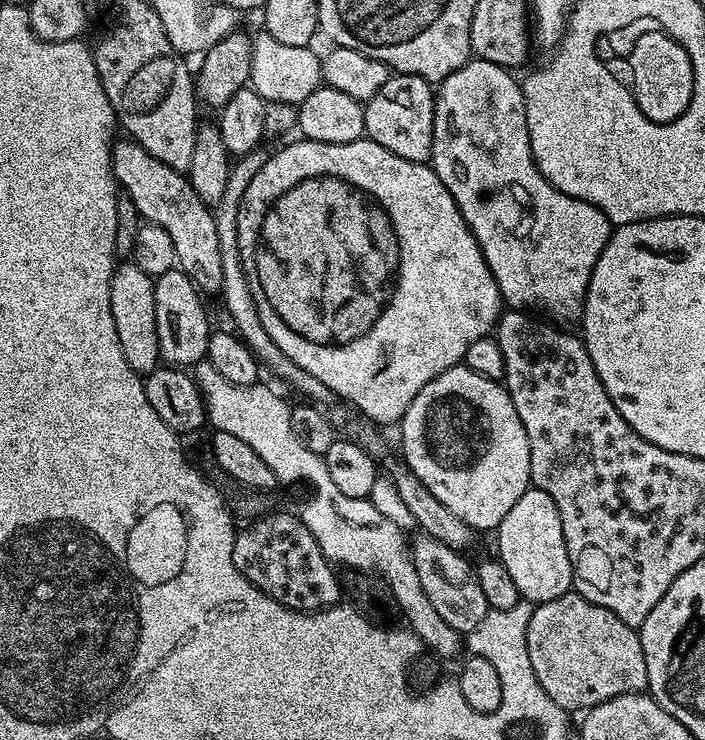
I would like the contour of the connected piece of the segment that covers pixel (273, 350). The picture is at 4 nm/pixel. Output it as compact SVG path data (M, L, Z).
M259 151L249 152L248 155L231 161L232 169L226 178L226 190L220 201L214 205L214 215L218 226L218 254L222 258L222 282L218 296L219 299L224 299L224 308L228 311L229 318L232 319L233 325L231 324L231 327L236 335L256 355L256 359L267 371L269 368L274 375L281 376L288 384L293 384L304 395L301 397L315 402L317 405L326 406L324 404L337 403L338 398L332 393L330 386L322 386L322 382L318 382L318 378L314 378L314 374L306 374L306 370L302 370L302 366L290 362L290 358L286 358L286 354L282 354L282 350L278 350L278 346L274 346L274 338L270 338L270 334L266 334L266 330L262 326L262 318L258 318L258 306L254 306L254 298L250 294L250 282L246 282L242 254L238 250L238 210L242 198L246 194L246 186L250 186L250 182L254 182L254 174L258 174L258 170L262 170L264 165L265 157L260 155Z

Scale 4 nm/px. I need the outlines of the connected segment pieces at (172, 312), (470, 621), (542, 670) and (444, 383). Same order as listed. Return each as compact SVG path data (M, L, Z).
M171 268L166 274L155 277L154 318L158 318L158 346L160 355L172 366L195 366L208 354L208 312L204 309L202 293L196 284L181 272Z
M430 536L428 558L422 558L422 574L418 574L418 582L422 582L422 590L426 598L430 598L430 606L434 606L438 614L442 614L444 621L450 622L450 626L454 626L454 630L461 634L470 633L488 614L486 594L482 594L482 586L478 586L476 569L470 560L468 564L467 558L464 557L467 555L459 551L450 554L445 544L434 546L434 542L434 537Z
M575 590L545 604L535 605L533 617L526 626L526 645L542 690L546 690L553 702L569 713L579 713L610 698L631 692L643 693L647 689L646 658L642 654L639 631L626 626L626 622L610 614L610 610L582 598Z
M457 366L426 382L400 419L398 431L404 447L403 463L442 506L454 510L462 522L474 529L499 528L502 518L510 514L514 502L518 502L531 485L530 442L526 442L526 426L522 426L522 418L518 418L518 410L514 410L514 402L510 402L508 389L501 381L482 378L482 374L474 374L474 370Z

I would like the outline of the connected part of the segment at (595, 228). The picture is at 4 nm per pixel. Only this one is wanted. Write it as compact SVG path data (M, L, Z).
M473 58L458 70L454 70L454 74L445 76L443 80L439 81L434 92L436 105L434 106L434 138L432 139L430 167L438 174L438 178L442 178L442 186L446 186L446 190L450 190L462 218L474 234L474 238L486 258L486 266L490 266L490 270L494 274L494 282L500 291L501 301L512 310L531 310L533 313L545 312L546 315L553 316L557 320L553 321L560 326L579 325L584 319L586 290L592 277L592 271L606 246L606 242L612 237L614 226L606 218L606 214L602 214L602 210L598 210L598 206L590 206L590 202L582 202L578 198L570 198L570 194L562 194L562 190L558 190L540 173L534 162L534 154L530 150L530 130L526 126L524 90L521 81L515 80L512 76L515 75L507 68L498 66L494 62Z

